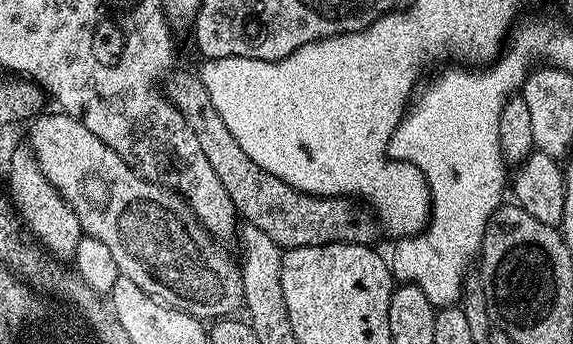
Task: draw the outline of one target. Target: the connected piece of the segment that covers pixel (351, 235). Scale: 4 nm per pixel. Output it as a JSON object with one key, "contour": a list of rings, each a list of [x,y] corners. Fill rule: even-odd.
{"contour":[[[180,68],[174,69],[163,79],[163,93],[171,105],[181,113],[183,120],[191,124],[191,132],[195,132],[196,138],[199,139],[201,151],[207,155],[215,176],[219,176],[223,188],[227,188],[227,196],[231,196],[231,204],[235,204],[238,215],[248,225],[267,232],[267,236],[271,236],[271,240],[275,240],[277,246],[285,250],[294,250],[308,246],[326,246],[336,242],[359,244],[360,246],[373,246],[376,243],[379,223],[372,209],[366,208],[360,201],[352,198],[320,198],[314,194],[291,188],[283,180],[279,180],[279,176],[271,176],[271,172],[259,168],[259,164],[255,164],[255,160],[251,160],[251,156],[247,156],[247,152],[239,148],[239,140],[231,136],[227,124],[223,124],[223,116],[219,116],[215,104],[211,104],[211,92],[207,92],[203,80],[196,73],[188,74]]]}

